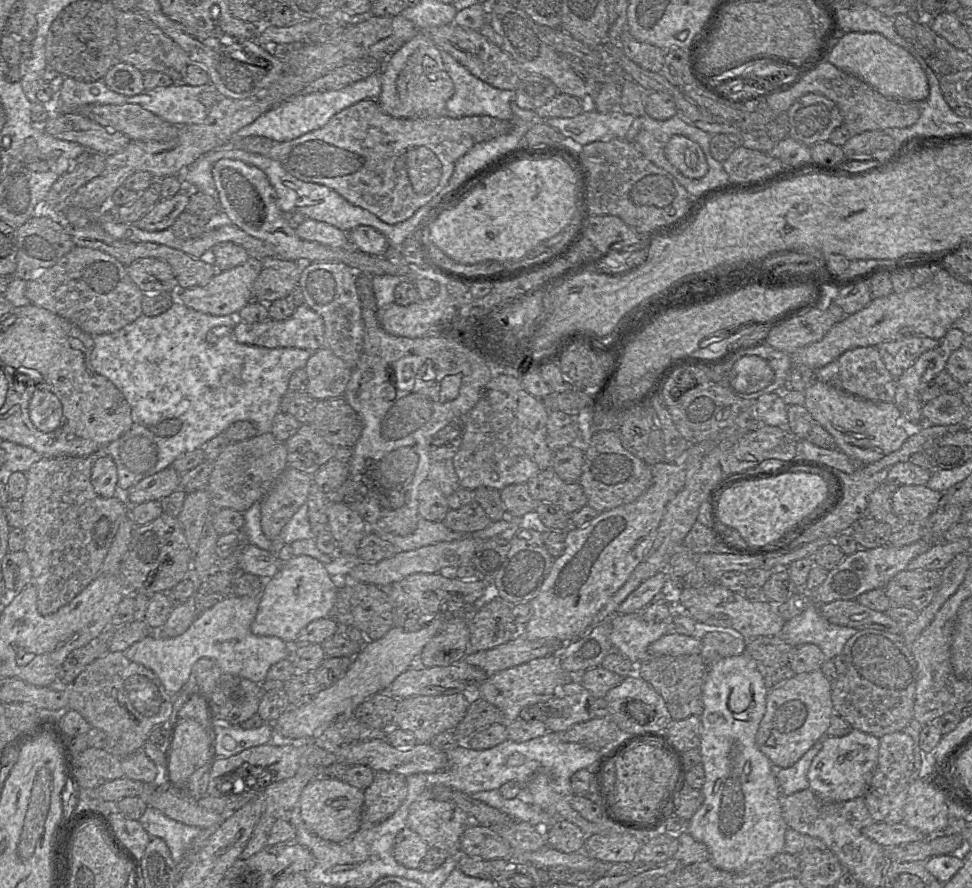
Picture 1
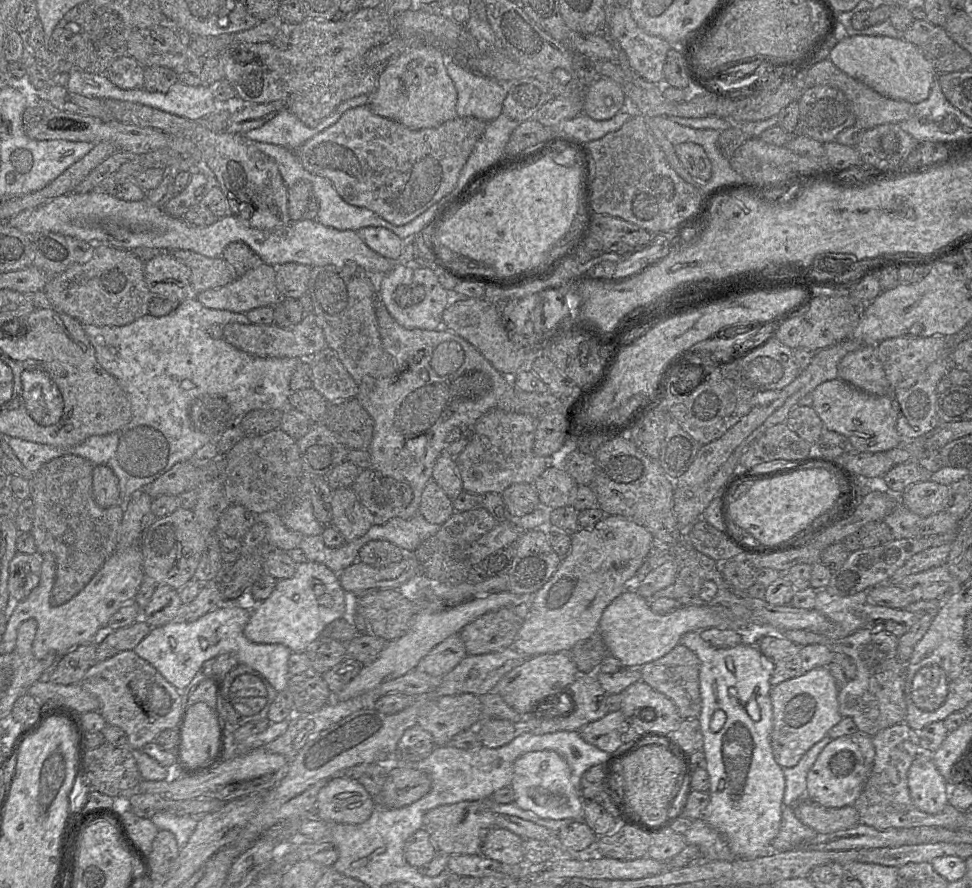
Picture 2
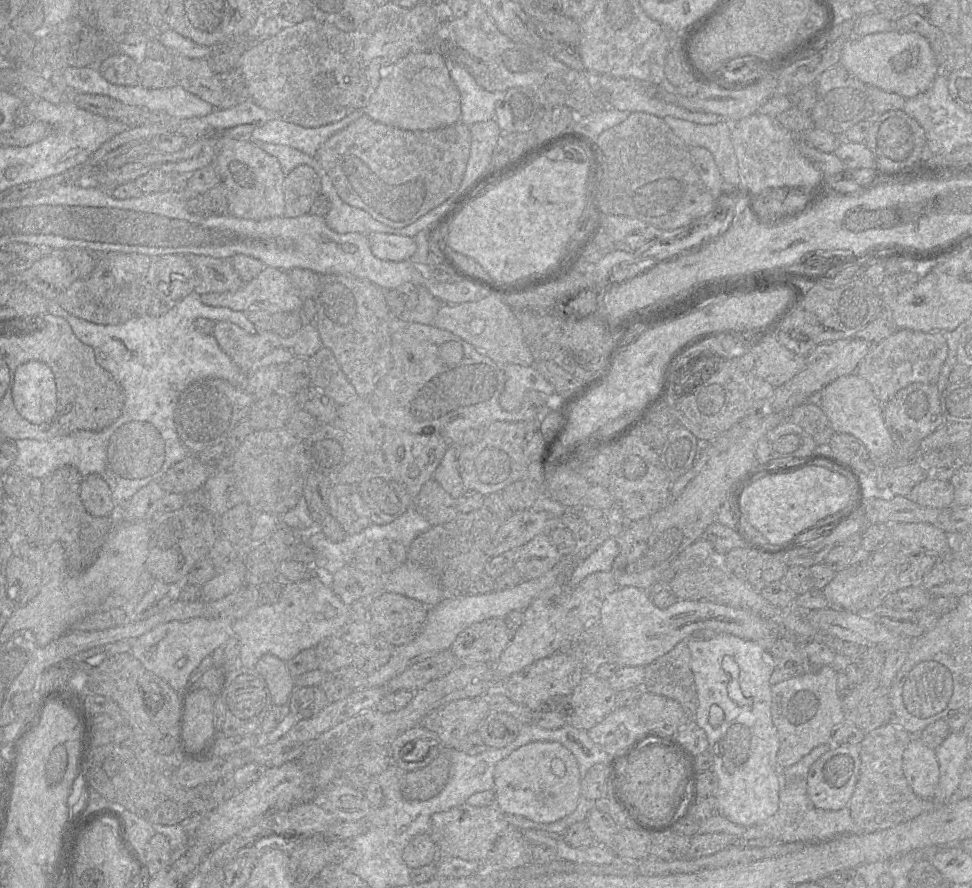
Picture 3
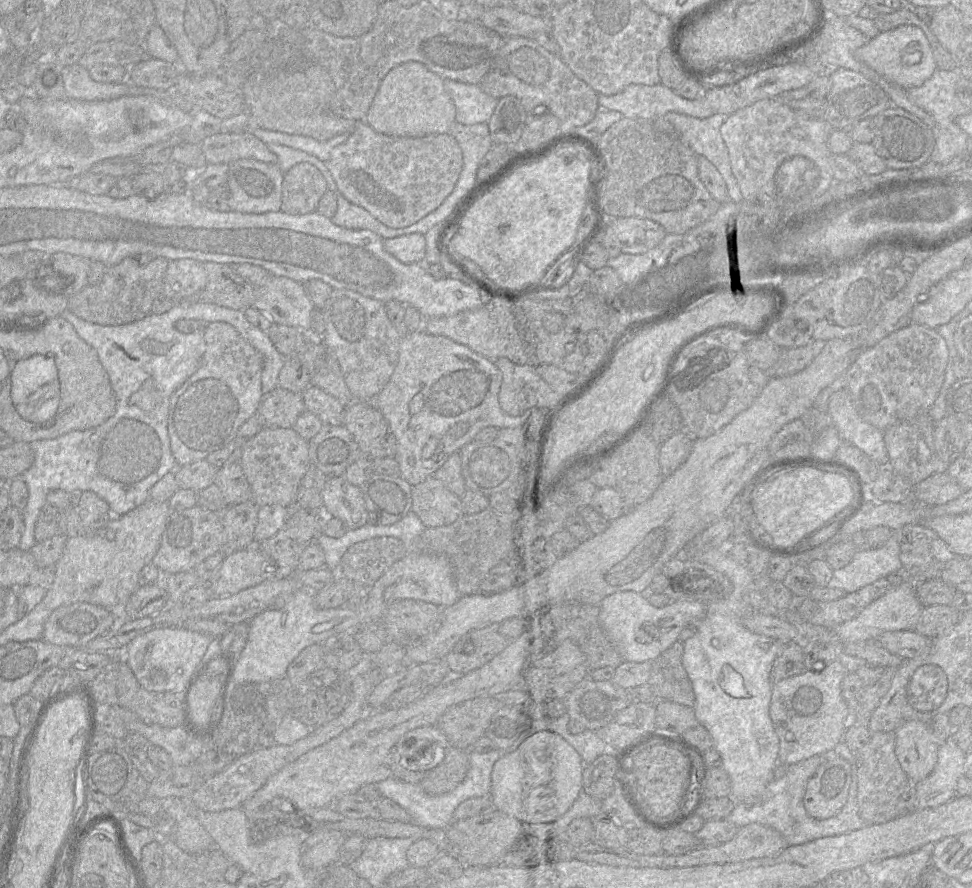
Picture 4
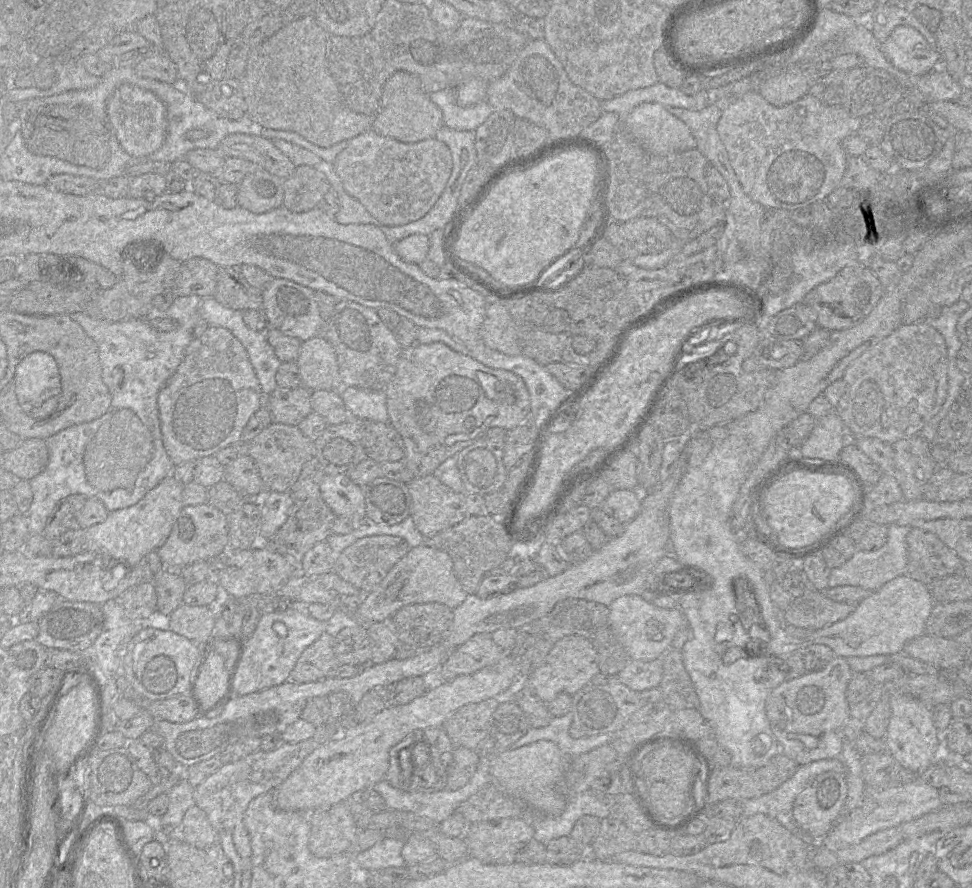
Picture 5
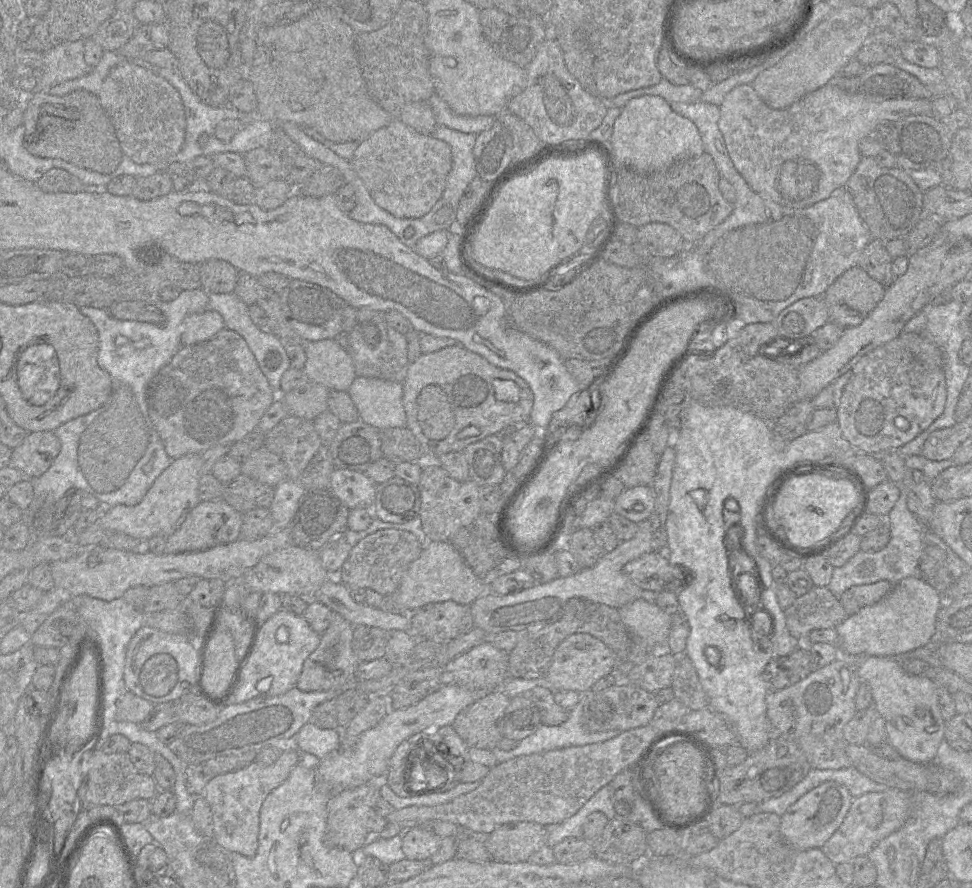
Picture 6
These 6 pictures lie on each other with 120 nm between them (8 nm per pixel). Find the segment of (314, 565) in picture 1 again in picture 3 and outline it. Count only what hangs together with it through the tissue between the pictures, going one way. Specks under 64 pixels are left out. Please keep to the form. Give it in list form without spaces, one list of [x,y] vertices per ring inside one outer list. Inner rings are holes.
[[[320,572],[297,582],[287,582],[280,599],[270,605],[258,605],[245,618],[232,622],[232,636],[241,643],[239,665],[246,668],[255,668],[259,659],[272,654],[288,662],[300,652],[315,648],[323,639],[338,636],[339,630],[350,621],[350,608],[344,604],[331,589],[327,577]]]

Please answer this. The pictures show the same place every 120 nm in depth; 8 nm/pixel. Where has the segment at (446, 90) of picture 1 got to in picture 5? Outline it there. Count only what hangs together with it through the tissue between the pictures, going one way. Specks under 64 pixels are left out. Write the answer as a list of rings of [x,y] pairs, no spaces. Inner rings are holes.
[[[406,71],[395,72],[385,83],[379,111],[374,115],[372,130],[400,142],[420,142],[436,137],[444,126],[441,109],[422,89],[420,79]]]

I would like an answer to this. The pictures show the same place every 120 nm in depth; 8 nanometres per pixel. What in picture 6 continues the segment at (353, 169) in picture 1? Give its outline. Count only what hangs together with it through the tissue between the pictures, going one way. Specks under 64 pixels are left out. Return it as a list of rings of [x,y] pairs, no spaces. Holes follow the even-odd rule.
[[[396,118],[362,141],[350,162],[379,207],[397,218],[420,218],[445,190],[452,153],[446,142],[418,133]]]

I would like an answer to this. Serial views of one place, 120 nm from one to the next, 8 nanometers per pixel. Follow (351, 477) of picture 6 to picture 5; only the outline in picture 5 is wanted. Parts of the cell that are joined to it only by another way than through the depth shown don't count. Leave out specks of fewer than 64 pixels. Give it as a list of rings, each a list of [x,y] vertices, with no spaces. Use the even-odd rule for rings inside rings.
[[[326,475],[320,484],[321,498],[336,514],[354,522],[366,518],[366,504],[361,486],[355,484],[348,475]]]

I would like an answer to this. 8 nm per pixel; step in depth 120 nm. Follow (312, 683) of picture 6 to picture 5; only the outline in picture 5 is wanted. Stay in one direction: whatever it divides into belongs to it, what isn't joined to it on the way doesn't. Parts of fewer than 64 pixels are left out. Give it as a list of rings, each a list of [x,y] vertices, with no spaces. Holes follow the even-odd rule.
[[[324,632],[317,641],[303,651],[289,675],[289,680],[306,683],[334,678],[333,671],[339,665],[334,653],[334,636]]]

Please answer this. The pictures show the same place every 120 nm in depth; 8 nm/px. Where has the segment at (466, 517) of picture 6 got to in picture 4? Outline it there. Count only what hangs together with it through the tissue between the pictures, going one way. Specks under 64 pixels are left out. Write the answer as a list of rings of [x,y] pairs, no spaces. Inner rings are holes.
[[[433,476],[412,487],[411,511],[426,528],[447,526],[465,515],[461,498]]]

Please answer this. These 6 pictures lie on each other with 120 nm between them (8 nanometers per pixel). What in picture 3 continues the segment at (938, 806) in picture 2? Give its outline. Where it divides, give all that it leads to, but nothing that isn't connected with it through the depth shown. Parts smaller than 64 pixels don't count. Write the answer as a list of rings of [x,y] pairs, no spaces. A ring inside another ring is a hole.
[[[913,736],[903,754],[903,771],[914,793],[925,799],[934,799],[939,782],[939,762],[936,751],[928,747],[919,736]]]

